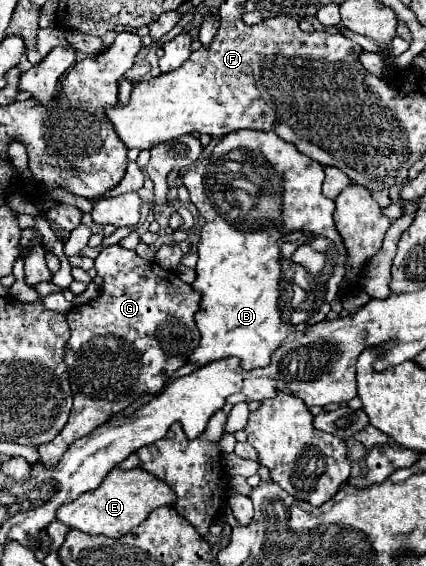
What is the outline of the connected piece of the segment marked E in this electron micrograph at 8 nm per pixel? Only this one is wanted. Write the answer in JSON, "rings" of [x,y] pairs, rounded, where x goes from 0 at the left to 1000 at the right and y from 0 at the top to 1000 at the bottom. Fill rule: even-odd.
{"rings":[[[265,827],[265,834],[256,834],[256,841],[246,841],[246,848],[237,852],[237,862],[200,869],[181,883],[143,894],[134,901],[134,919],[209,947],[242,943],[256,951],[284,951],[317,929],[326,929],[350,912],[354,901],[373,894],[401,894],[406,880],[411,880],[406,866],[397,866],[387,852],[354,841],[350,834],[326,827],[312,830]]]}

